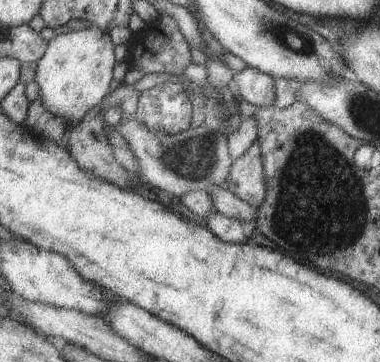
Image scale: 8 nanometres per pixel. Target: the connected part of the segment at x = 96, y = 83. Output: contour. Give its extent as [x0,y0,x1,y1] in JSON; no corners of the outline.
[34,25,116,125]

